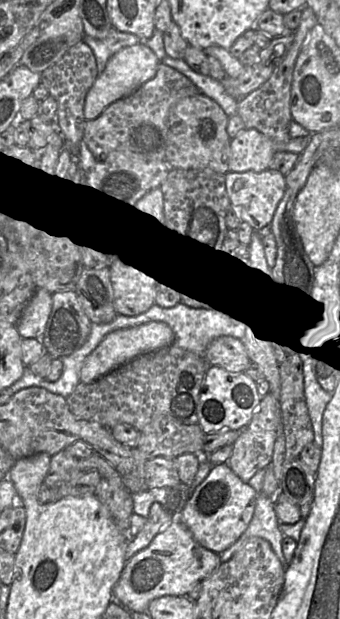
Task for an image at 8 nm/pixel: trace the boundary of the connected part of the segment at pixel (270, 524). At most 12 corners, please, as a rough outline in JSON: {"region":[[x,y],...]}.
{"region":[[257,495],[254,514],[246,530],[219,554],[228,561],[251,537],[266,539],[287,572],[274,501]]}

